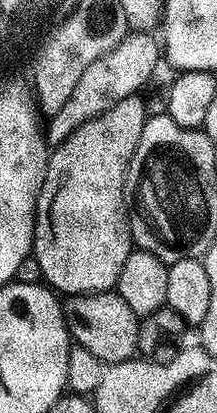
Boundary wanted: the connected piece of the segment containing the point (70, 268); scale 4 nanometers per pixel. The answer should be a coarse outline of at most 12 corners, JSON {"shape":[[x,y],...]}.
{"shape":[[120,99],[55,146],[34,208],[42,281],[105,293],[132,252]]}

